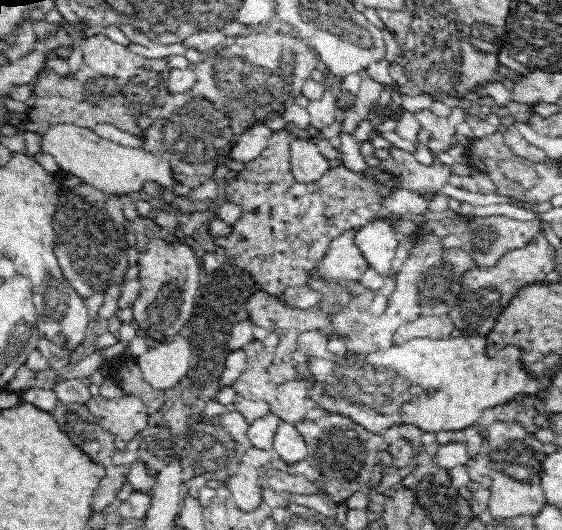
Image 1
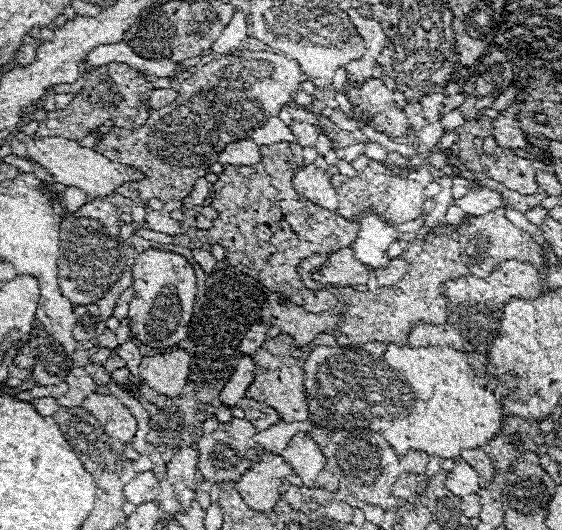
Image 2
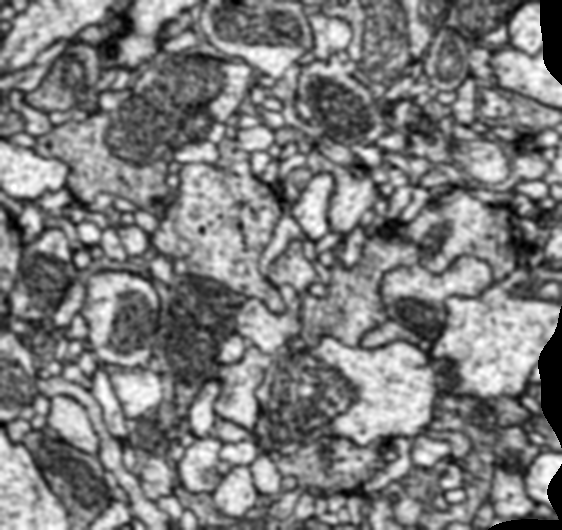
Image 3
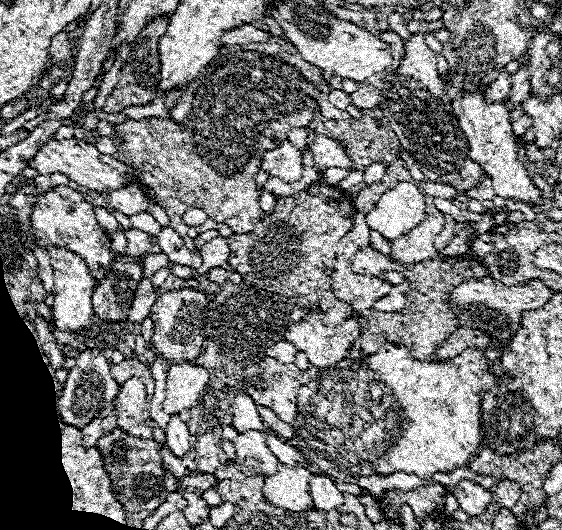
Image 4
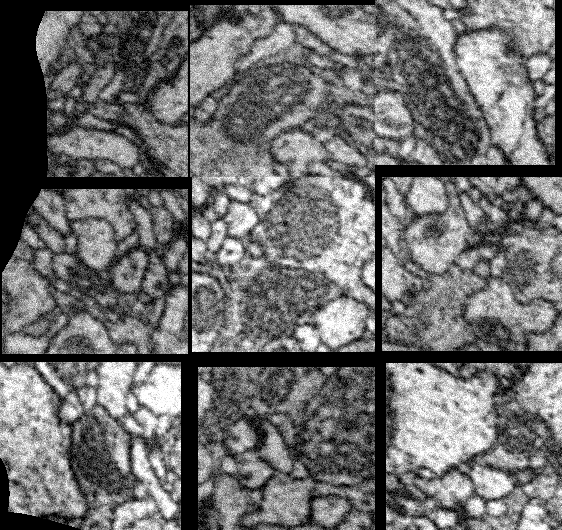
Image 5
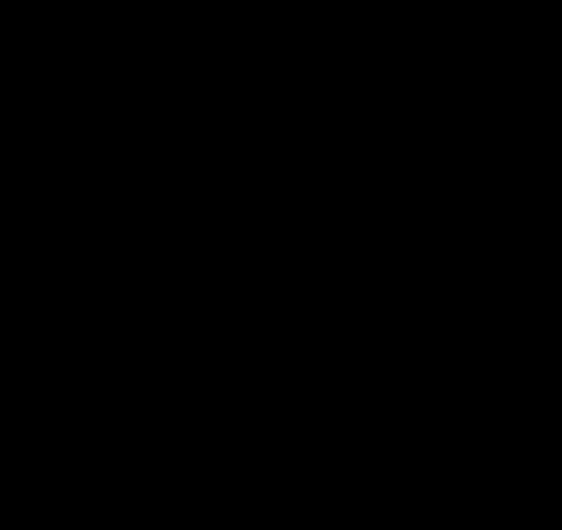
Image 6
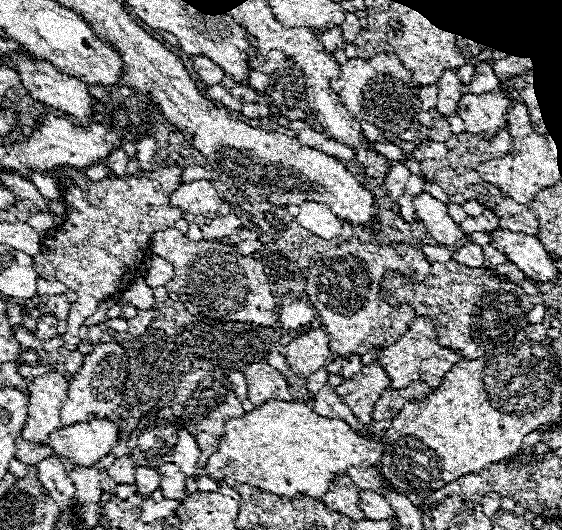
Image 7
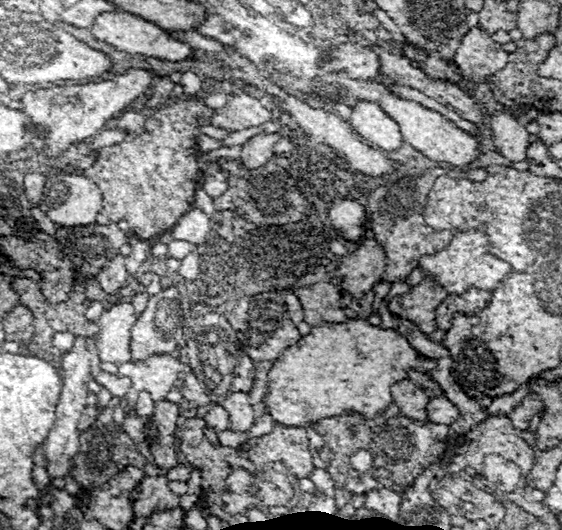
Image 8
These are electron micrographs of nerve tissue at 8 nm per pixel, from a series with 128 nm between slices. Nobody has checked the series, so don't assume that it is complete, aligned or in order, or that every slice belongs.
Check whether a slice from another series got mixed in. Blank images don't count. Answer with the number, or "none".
none

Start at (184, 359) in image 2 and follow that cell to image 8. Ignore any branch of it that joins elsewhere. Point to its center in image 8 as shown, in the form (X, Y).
(159, 376)

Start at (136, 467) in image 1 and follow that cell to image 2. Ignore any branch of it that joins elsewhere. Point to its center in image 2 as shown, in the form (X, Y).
(145, 488)

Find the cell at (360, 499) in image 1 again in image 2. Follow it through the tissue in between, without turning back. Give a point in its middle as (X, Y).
(373, 514)

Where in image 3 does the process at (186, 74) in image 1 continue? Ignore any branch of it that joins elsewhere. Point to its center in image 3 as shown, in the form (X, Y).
(110, 101)

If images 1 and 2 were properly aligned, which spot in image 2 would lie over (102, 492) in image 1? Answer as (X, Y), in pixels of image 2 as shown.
(107, 493)

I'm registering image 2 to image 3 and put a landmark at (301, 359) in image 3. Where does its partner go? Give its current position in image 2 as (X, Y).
(341, 353)

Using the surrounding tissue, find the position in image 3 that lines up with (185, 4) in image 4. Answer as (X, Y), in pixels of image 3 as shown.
(119, 14)

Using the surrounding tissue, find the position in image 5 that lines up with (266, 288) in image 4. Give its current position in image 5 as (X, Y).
(295, 263)

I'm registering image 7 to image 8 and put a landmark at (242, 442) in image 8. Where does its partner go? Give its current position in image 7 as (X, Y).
(168, 511)

